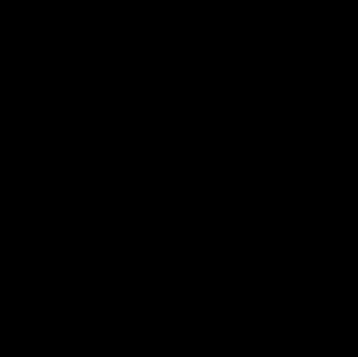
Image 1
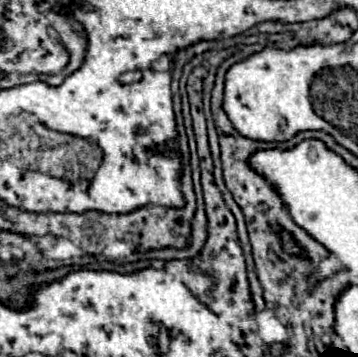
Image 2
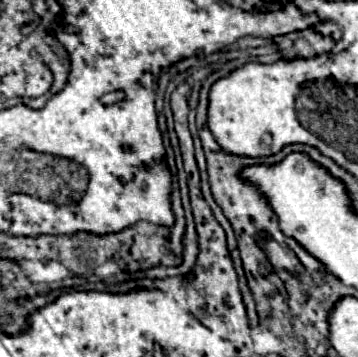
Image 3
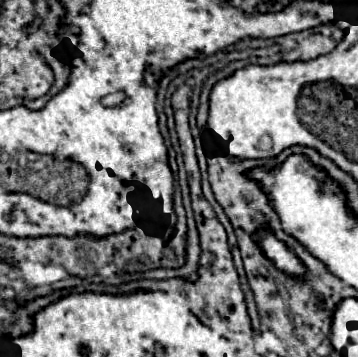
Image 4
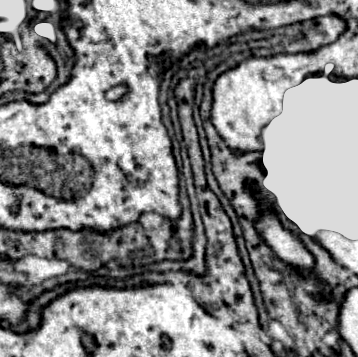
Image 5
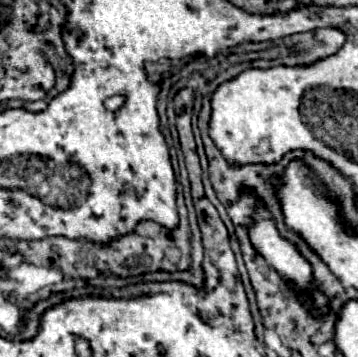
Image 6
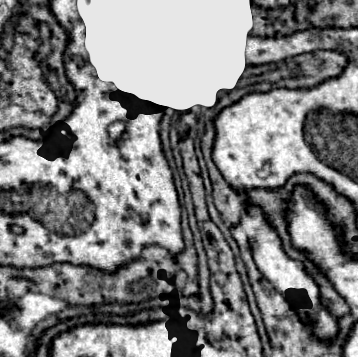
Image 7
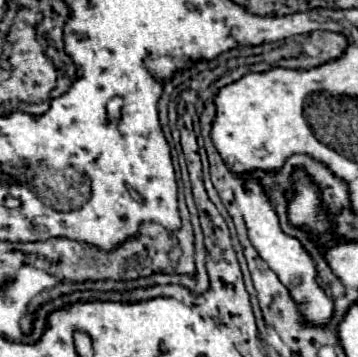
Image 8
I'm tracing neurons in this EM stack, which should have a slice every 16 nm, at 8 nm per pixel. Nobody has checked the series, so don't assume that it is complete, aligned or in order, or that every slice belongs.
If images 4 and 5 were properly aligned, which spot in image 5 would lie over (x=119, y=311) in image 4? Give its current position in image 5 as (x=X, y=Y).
(x=124, y=303)

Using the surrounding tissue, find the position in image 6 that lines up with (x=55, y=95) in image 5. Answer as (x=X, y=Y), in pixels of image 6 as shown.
(x=53, y=102)

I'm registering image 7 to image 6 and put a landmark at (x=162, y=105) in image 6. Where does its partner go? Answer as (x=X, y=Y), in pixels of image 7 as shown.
(x=164, y=129)

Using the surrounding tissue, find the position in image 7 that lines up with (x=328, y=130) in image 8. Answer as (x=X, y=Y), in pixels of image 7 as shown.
(x=331, y=150)

